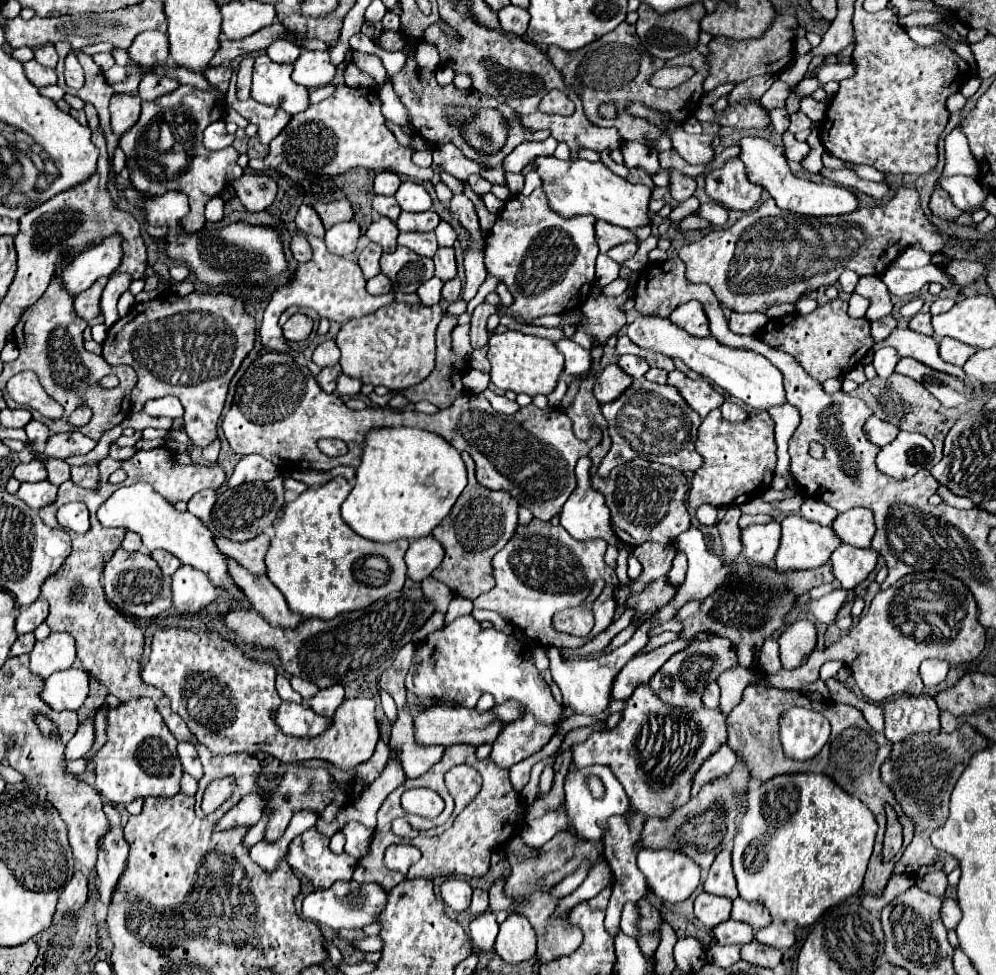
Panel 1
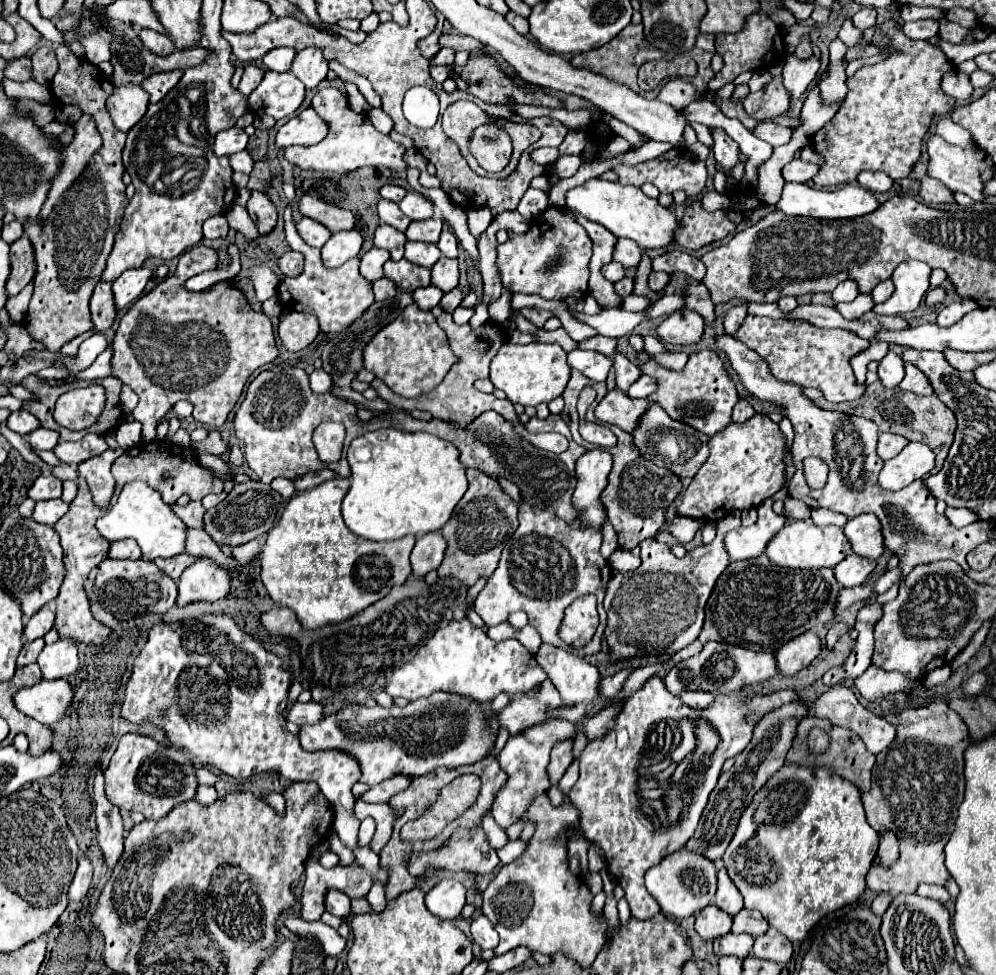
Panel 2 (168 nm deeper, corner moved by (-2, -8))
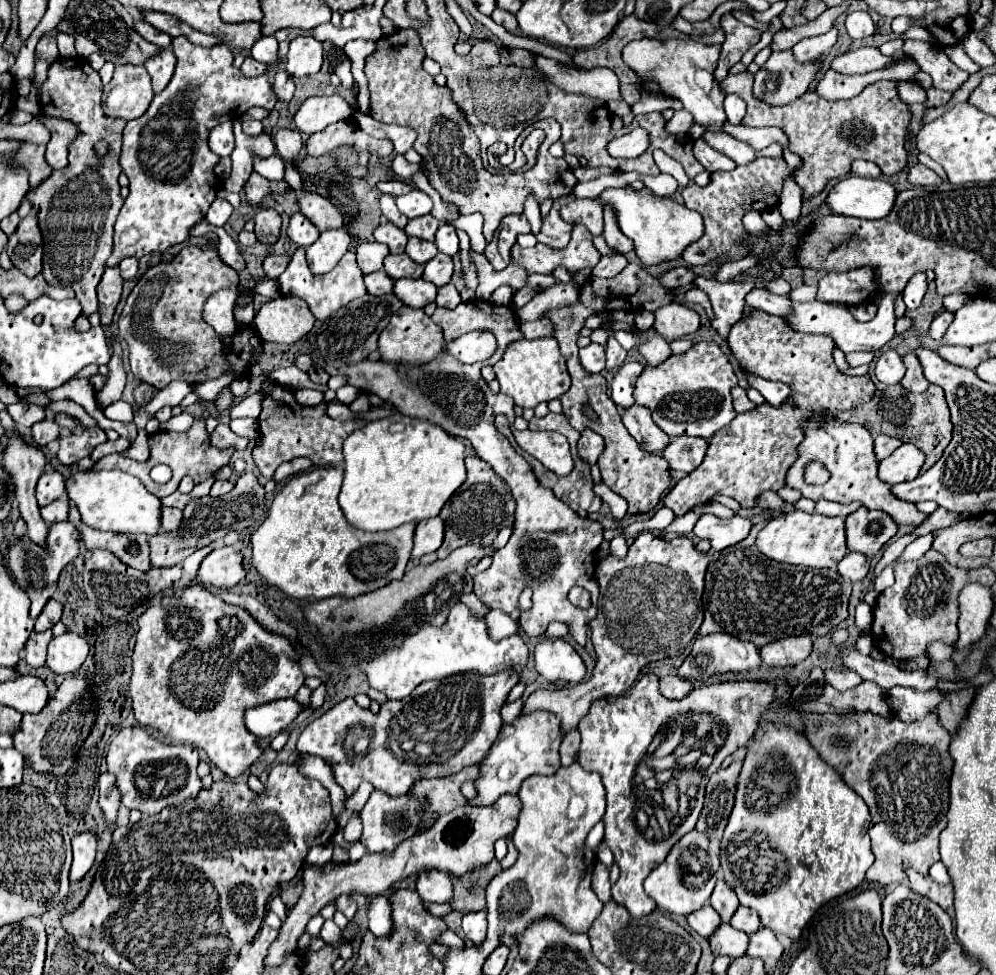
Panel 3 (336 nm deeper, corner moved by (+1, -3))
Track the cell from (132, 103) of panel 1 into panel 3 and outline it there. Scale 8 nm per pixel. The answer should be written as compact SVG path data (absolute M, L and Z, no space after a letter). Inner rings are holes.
M116 65L112 81L104 87L104 113L110 117L122 117L126 121L146 113L152 103L154 91L150 75L142 65Z

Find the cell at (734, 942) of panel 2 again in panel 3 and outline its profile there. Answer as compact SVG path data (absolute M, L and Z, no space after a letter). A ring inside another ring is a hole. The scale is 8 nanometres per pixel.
M722 923L708 941L710 941L710 949L716 957L726 955L730 959L736 959L736 957L742 957L748 949L748 935L732 929L728 923Z

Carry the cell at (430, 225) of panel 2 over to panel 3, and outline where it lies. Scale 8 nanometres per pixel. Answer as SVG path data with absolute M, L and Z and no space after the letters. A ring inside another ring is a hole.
M424 215L424 217L416 217L416 219L410 219L408 225L406 225L406 233L412 237L420 237L420 239L426 239L426 241L434 241L434 235L438 231L440 223L436 217L432 215Z

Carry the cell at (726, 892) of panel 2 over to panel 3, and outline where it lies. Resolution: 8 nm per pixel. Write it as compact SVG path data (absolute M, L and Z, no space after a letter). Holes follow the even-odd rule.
M718 879L716 887L714 887L714 893L710 897L710 903L716 909L716 913L720 915L722 923L728 923L730 917L738 909L738 897L736 897L736 893L732 893L732 889L726 885L724 879Z

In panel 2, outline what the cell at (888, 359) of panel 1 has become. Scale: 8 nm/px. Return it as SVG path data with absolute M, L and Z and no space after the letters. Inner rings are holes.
M887 352L887 356L879 362L879 380L885 388L895 388L903 380L903 360L895 352Z

